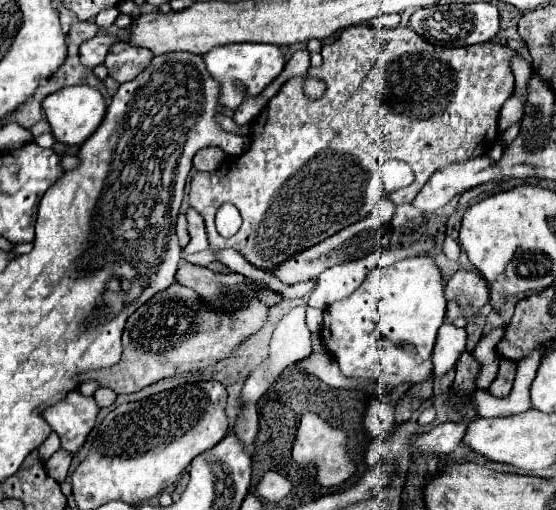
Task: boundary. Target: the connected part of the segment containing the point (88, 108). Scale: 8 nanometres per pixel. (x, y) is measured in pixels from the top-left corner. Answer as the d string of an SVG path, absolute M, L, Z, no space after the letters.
M76 86L76 88L62 88L54 94L50 94L44 104L44 114L46 120L50 124L50 132L52 136L68 146L80 146L102 122L104 114L106 114L106 104L102 94L92 88L92 86Z

